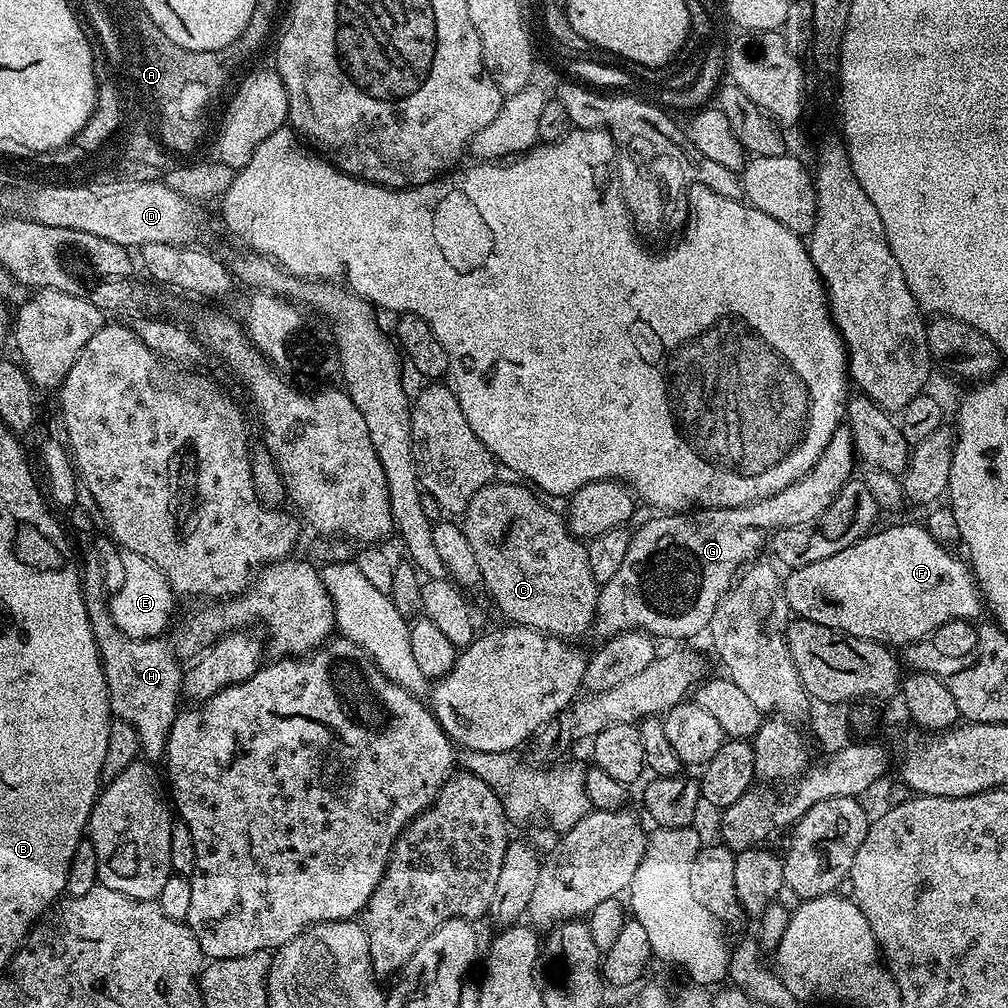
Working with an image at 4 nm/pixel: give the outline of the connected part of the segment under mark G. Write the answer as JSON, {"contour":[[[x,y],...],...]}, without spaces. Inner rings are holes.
{"contour":[[[841,426],[834,430],[830,442],[826,442],[826,450],[822,450],[815,466],[801,480],[795,480],[770,498],[755,500],[753,504],[743,504],[737,508],[696,508],[675,514],[656,514],[653,520],[646,521],[640,529],[632,532],[622,566],[614,578],[610,578],[610,582],[600,588],[600,597],[596,603],[595,635],[611,638],[622,632],[647,632],[653,638],[669,636],[676,640],[672,642],[684,642],[687,636],[703,633],[712,621],[720,600],[732,587],[738,570],[755,557],[752,555],[763,544],[765,547],[769,543],[769,534],[818,519],[832,505],[842,486],[853,479],[856,460],[858,453],[856,443],[852,440],[852,429]]]}

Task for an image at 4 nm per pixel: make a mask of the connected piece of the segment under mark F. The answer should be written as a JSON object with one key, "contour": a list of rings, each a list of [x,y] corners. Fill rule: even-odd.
{"contour":[[[919,523],[882,528],[863,536],[846,550],[838,550],[838,554],[830,554],[830,558],[822,558],[822,562],[791,569],[782,580],[789,609],[799,619],[885,646],[917,644],[919,640],[929,639],[952,620],[972,622],[977,619],[980,608],[982,612],[978,581],[971,567],[961,557],[960,561],[951,552],[951,547],[940,544]]]}

